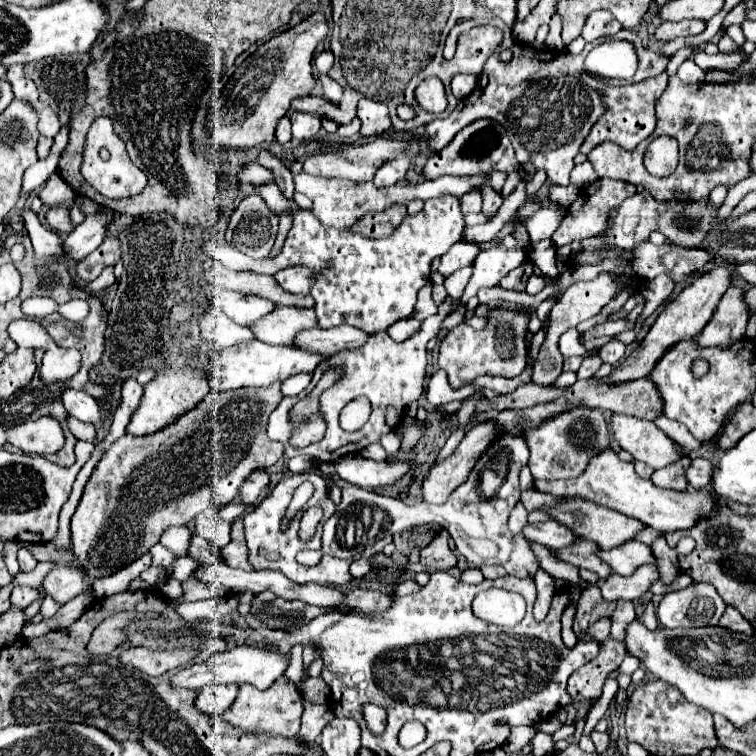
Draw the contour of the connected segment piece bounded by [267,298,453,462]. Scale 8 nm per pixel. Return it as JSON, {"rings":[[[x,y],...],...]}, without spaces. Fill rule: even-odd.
{"rings":[[[447,298],[443,304],[439,304],[437,314],[425,318],[423,320],[423,328],[403,344],[393,342],[387,332],[379,332],[379,334],[371,334],[371,338],[367,340],[367,343],[358,349],[340,351],[329,358],[329,362],[345,366],[345,376],[339,382],[335,382],[329,390],[325,390],[321,394],[321,412],[323,412],[325,422],[327,422],[327,434],[325,434],[325,438],[321,442],[309,444],[307,448],[293,448],[289,444],[289,438],[291,438],[291,432],[293,432],[293,424],[289,422],[289,412],[295,406],[295,402],[299,402],[301,398],[313,390],[325,369],[329,367],[328,360],[325,360],[316,368],[309,386],[297,398],[283,398],[283,402],[277,408],[277,412],[273,412],[271,418],[269,418],[269,428],[267,428],[269,438],[283,442],[285,454],[289,458],[299,456],[299,454],[307,454],[307,456],[311,456],[315,460],[321,460],[321,462],[335,462],[341,456],[347,456],[347,454],[353,454],[353,452],[361,452],[365,446],[377,442],[379,436],[395,430],[395,426],[403,418],[405,406],[411,404],[411,402],[417,402],[419,396],[423,394],[425,368],[427,368],[427,350],[425,350],[425,346],[433,336],[439,334],[439,326],[441,326],[443,318],[449,312],[453,312],[453,300],[451,298]],[[359,396],[369,398],[369,402],[371,402],[371,418],[367,420],[367,424],[361,430],[345,432],[339,426],[339,412],[343,410],[343,406],[349,400],[359,398]],[[345,446],[349,446],[349,450],[343,450]]]}

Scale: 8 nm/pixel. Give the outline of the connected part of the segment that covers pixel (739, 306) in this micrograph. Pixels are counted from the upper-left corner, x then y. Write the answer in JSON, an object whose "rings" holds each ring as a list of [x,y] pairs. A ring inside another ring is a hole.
{"rings":[[[729,288],[713,318],[703,328],[703,332],[695,338],[695,344],[699,348],[729,348],[729,344],[745,338],[745,328],[749,320],[749,310],[743,302],[743,290],[741,288]]]}

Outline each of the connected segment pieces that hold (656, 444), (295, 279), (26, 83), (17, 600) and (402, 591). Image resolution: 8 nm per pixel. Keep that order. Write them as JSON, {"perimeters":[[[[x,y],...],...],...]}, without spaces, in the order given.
{"perimeters":[[[[613,414],[609,432],[619,442],[619,446],[633,456],[633,460],[645,462],[655,470],[665,468],[681,458],[677,454],[677,442],[649,420]]],[[[287,268],[281,272],[273,274],[275,282],[281,284],[281,288],[285,292],[293,292],[293,294],[309,294],[309,288],[313,284],[313,274],[307,268]]],[[[13,64],[13,66],[9,66],[7,80],[9,80],[11,86],[13,86],[15,98],[27,100],[27,102],[31,102],[31,104],[35,106],[37,100],[39,100],[39,94],[37,94],[37,88],[35,88],[33,80],[25,76],[23,68],[25,68],[25,64]]],[[[26,586],[16,587],[10,596],[13,605],[25,610],[32,602],[40,598],[38,590]]],[[[401,580],[397,586],[395,586],[395,596],[405,596],[405,594],[413,594],[413,592],[417,592],[417,590],[421,590],[413,580]]]]}

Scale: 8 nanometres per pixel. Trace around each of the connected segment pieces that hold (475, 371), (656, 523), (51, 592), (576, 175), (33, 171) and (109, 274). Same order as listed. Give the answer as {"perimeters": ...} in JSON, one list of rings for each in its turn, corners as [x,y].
{"perimeters":[[[[501,304],[491,308],[489,320],[483,330],[473,330],[467,324],[459,324],[455,330],[447,332],[439,348],[439,368],[447,372],[451,388],[463,388],[471,384],[477,376],[503,376],[515,378],[527,366],[527,324],[529,310],[507,310]]],[[[613,450],[599,452],[599,456],[593,456],[589,460],[585,472],[577,478],[571,480],[535,480],[535,490],[547,492],[553,496],[585,496],[593,500],[595,504],[613,508],[625,516],[633,516],[635,520],[641,520],[645,526],[651,526],[659,532],[675,532],[675,530],[685,530],[693,528],[699,518],[709,516],[715,510],[715,504],[709,496],[711,486],[701,488],[701,490],[691,490],[691,492],[675,492],[675,490],[665,490],[657,488],[651,480],[643,480],[635,474],[633,464],[619,460],[619,456]]],[[[55,562],[55,568],[43,580],[43,590],[47,592],[47,596],[51,596],[59,604],[67,604],[71,598],[81,594],[83,588],[85,588],[83,576],[57,562]]],[[[583,162],[583,164],[577,164],[571,172],[571,184],[575,186],[583,186],[583,182],[593,182],[597,180],[597,172],[593,172],[593,166],[589,162]]],[[[71,122],[67,126],[63,126],[61,132],[55,136],[55,144],[51,148],[51,156],[45,158],[45,160],[39,160],[35,166],[31,166],[25,172],[21,194],[33,194],[33,192],[37,192],[45,184],[45,180],[57,170],[57,164],[59,164],[59,158],[61,158],[61,152],[63,152],[61,148],[65,148],[65,144],[67,144],[69,126],[71,126]]],[[[109,266],[109,270],[105,270],[97,280],[89,283],[83,290],[86,292],[97,292],[105,288],[109,288],[111,284],[115,284],[115,274],[113,274],[113,266]]]]}

